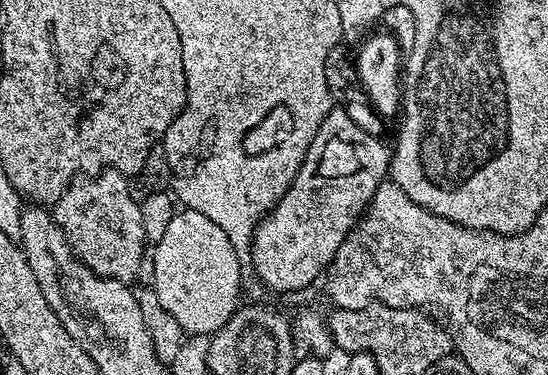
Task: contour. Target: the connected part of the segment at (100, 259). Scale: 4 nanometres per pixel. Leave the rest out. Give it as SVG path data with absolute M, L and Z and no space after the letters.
M106 168L95 175L81 175L71 181L63 192L63 197L53 206L55 222L63 229L76 258L85 266L89 266L89 270L93 270L98 276L124 282L131 282L131 279L142 270L143 244L148 243L145 226L141 226L140 201L130 196L128 181L128 177L116 168Z

